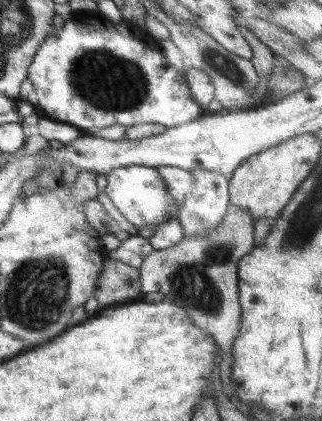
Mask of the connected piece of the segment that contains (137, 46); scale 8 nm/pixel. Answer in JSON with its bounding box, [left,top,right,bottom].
[27,16,205,131]

